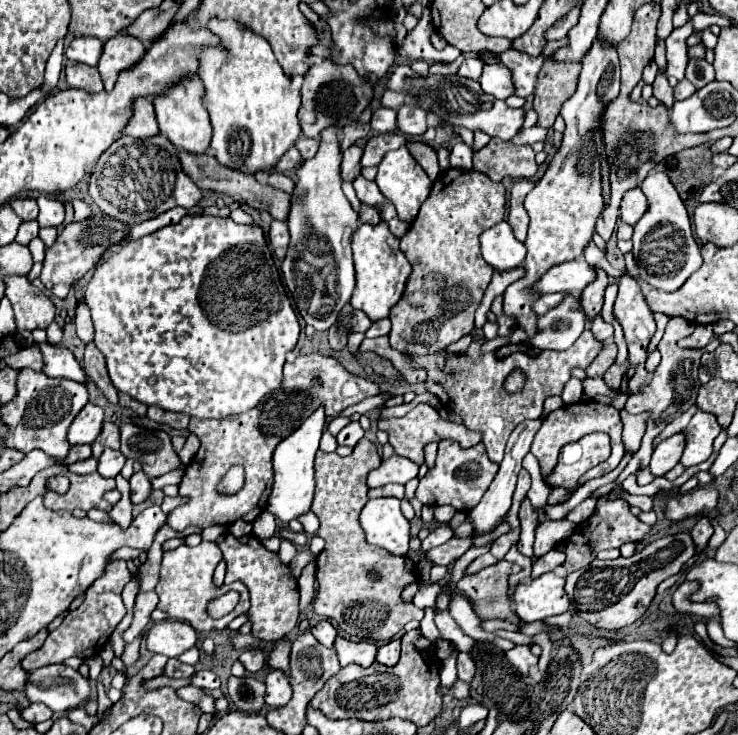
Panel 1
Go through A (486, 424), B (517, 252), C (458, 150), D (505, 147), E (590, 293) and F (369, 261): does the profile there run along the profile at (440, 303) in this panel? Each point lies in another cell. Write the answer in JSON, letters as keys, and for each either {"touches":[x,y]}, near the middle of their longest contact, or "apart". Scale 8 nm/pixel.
{"A":{"touches":[425,353]},"B":{"touches":[479,245]},"C":{"touches":[461,169]},"D":{"touches":[486,175]},"E":"apart","F":{"touches":[407,277]}}

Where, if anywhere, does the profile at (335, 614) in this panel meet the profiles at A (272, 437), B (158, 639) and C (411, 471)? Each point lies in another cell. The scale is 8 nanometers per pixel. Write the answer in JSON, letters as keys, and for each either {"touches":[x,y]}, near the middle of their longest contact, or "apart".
{"A":"apart","B":"apart","C":{"touches":[370,472]}}

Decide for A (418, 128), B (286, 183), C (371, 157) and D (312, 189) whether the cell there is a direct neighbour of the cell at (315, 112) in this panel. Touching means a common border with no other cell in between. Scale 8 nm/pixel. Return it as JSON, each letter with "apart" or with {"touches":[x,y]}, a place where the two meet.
{"A":"apart","B":"apart","C":"apart","D":{"touches":[329,126]}}

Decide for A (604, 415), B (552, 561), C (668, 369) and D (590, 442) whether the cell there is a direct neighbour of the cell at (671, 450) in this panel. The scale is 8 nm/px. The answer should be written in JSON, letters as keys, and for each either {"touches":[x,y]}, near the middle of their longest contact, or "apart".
{"A":"apart","B":"apart","C":{"touches":[650,457]},"D":"apart"}

